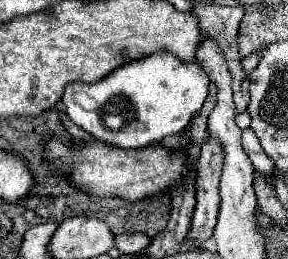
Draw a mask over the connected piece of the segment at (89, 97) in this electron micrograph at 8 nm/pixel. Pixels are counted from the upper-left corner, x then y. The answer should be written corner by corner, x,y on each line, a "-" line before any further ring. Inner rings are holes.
159,52
145,56
137,62
129,62
119,70
113,70
109,78
95,84
69,84
63,94
63,106
67,116
83,130
93,134
93,138
113,144
117,148
145,148
161,142
165,136
179,134
193,114
203,106
207,98
209,78
197,62
183,64
173,54
-
113,100
123,100
135,112
135,118
127,122
121,130
109,130
101,118
103,108

